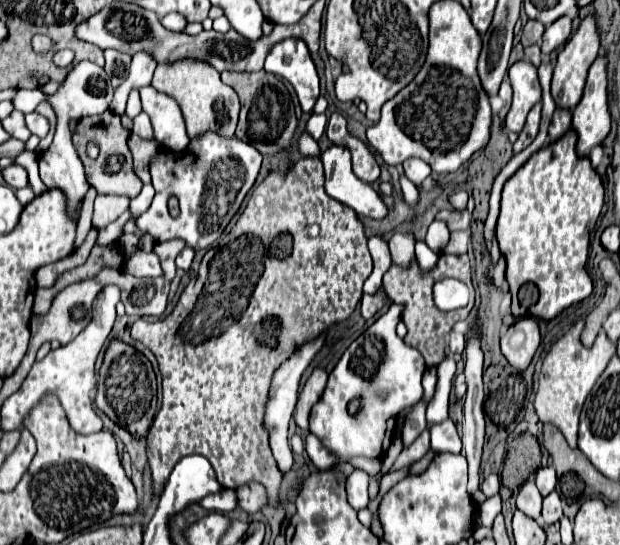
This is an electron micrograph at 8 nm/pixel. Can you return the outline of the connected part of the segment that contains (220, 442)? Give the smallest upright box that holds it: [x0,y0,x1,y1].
[131,159,373,503]

